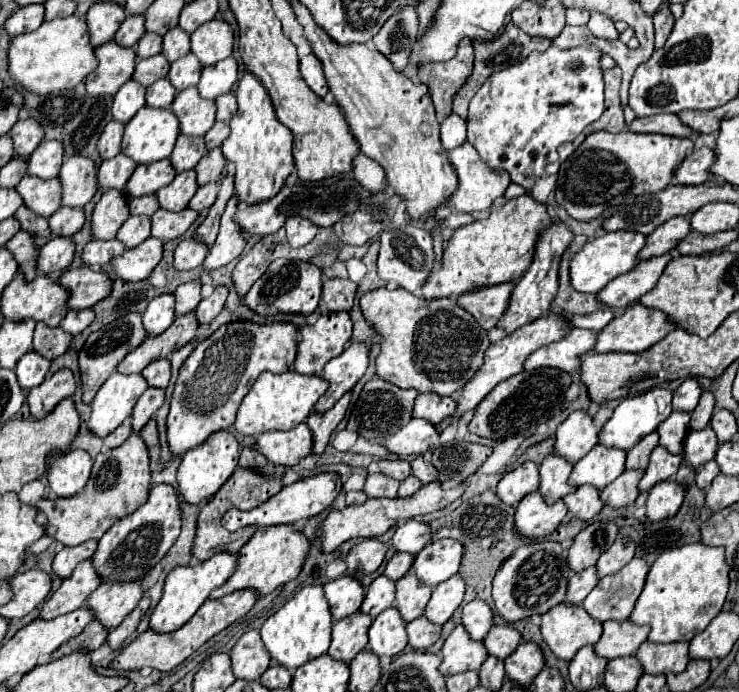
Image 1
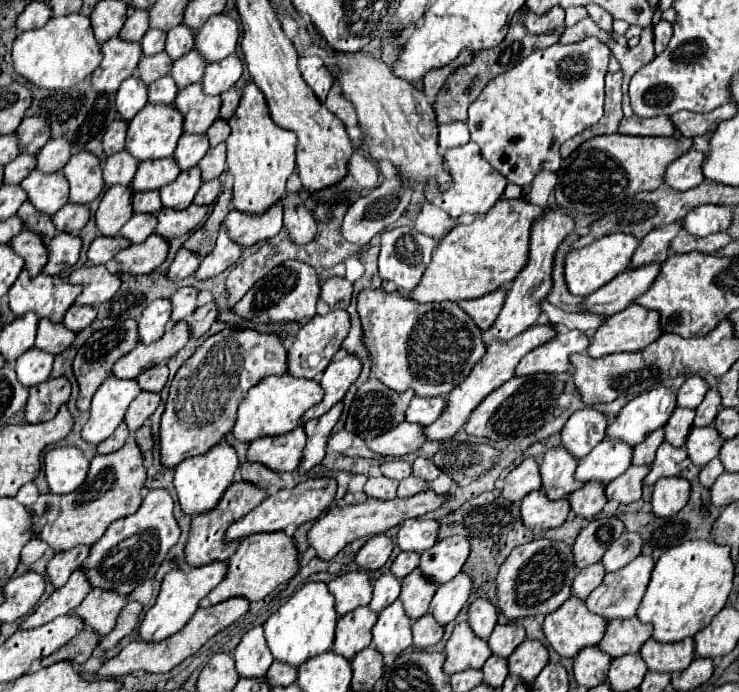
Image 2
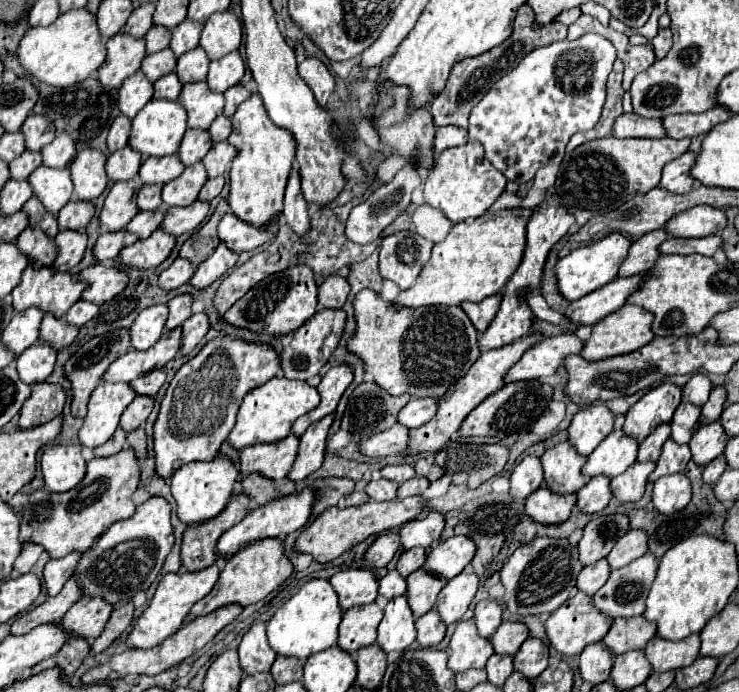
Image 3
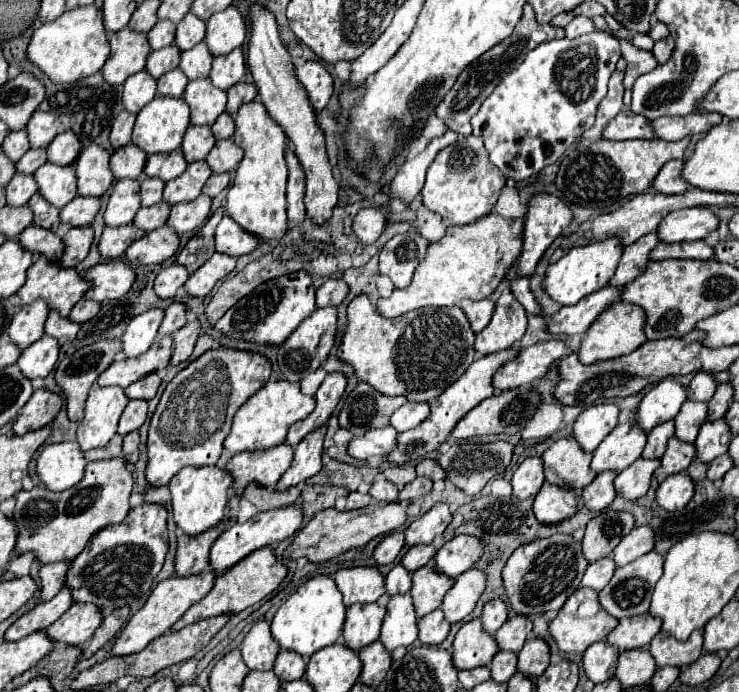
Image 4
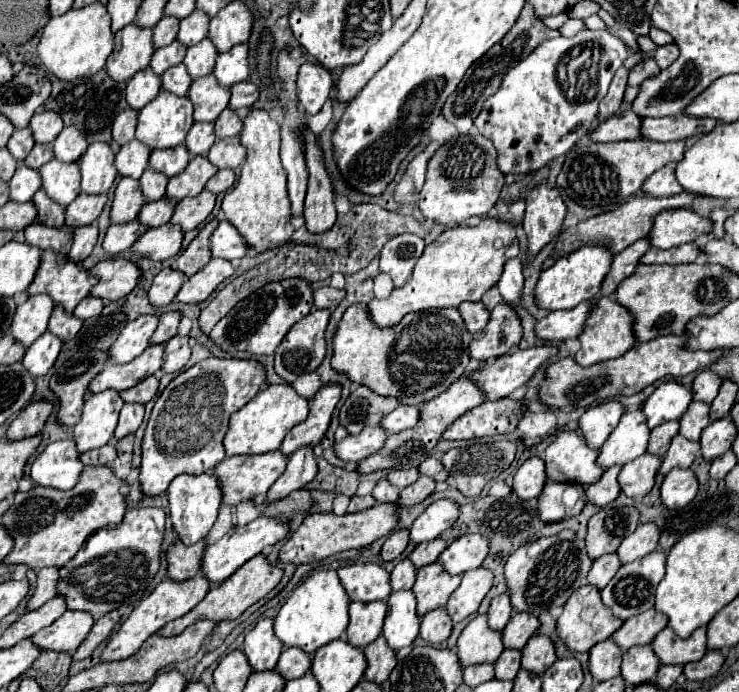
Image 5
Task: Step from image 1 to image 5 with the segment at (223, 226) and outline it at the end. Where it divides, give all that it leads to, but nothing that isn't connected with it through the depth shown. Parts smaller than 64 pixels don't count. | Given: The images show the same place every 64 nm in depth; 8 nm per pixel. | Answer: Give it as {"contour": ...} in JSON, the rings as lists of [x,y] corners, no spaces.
{"contour":[[[212,258],[202,270],[198,270],[194,276],[190,276],[180,292],[178,292],[178,300],[184,304],[196,304],[196,302],[204,302],[220,282],[224,282],[226,278],[230,278],[234,274],[234,266],[230,260],[222,260],[222,258]]]}

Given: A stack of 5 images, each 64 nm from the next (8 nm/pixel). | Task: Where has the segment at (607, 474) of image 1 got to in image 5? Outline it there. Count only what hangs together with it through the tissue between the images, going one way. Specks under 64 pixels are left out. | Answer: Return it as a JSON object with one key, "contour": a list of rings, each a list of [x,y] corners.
{"contour":[[[642,410],[626,412],[614,432],[608,436],[598,452],[596,464],[600,468],[626,466],[630,460],[646,452],[650,428],[646,426]]]}

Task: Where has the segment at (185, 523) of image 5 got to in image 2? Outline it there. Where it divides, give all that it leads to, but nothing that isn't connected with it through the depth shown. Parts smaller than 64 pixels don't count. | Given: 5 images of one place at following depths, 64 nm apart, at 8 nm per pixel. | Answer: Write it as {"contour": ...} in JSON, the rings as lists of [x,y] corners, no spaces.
{"contour":[[[222,438],[218,444],[214,444],[206,454],[198,454],[198,456],[190,456],[190,458],[182,460],[176,466],[176,474],[174,474],[174,486],[176,486],[176,494],[178,494],[178,502],[180,502],[182,510],[186,514],[194,516],[194,514],[214,508],[216,502],[220,500],[222,492],[234,480],[236,468],[238,468],[238,454],[236,454],[234,446],[230,446],[226,442],[226,438]]]}

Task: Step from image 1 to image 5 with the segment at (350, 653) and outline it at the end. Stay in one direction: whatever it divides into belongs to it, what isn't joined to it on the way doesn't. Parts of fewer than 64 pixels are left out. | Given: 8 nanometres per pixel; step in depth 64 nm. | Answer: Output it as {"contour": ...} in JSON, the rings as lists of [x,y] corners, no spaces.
{"contour":[[[350,602],[350,622],[346,628],[346,642],[358,650],[366,648],[382,634],[386,616],[384,602]]]}

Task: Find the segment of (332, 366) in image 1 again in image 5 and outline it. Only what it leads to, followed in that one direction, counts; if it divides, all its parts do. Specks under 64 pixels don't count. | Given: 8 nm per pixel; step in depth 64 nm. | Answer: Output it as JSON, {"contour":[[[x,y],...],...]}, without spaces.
{"contour":[[[328,382],[326,386],[322,386],[316,396],[310,400],[310,414],[306,418],[306,422],[300,422],[292,428],[292,432],[288,432],[288,436],[282,442],[282,452],[284,454],[292,454],[296,448],[300,446],[316,446],[322,436],[328,430],[332,412],[340,400],[342,394],[342,386]]]}

